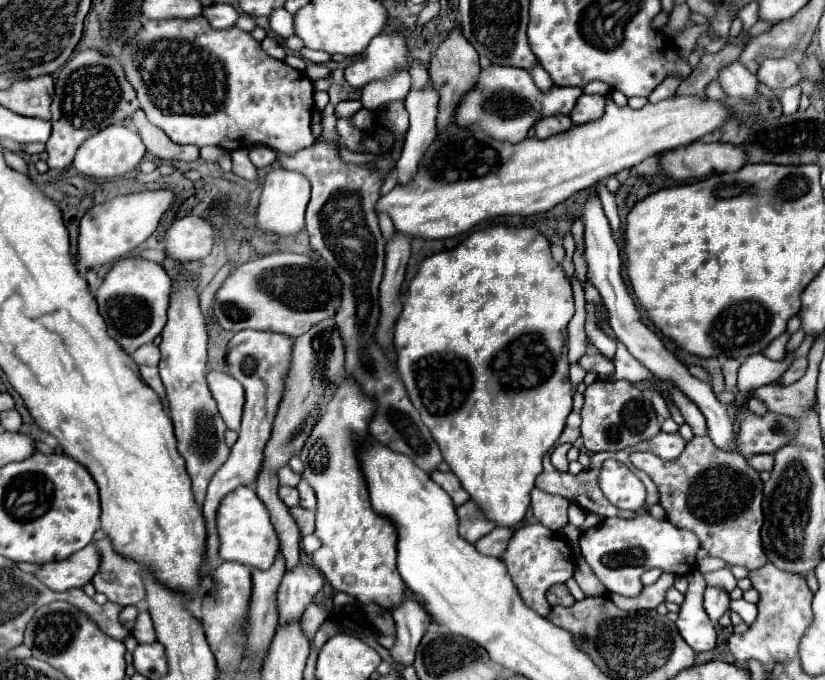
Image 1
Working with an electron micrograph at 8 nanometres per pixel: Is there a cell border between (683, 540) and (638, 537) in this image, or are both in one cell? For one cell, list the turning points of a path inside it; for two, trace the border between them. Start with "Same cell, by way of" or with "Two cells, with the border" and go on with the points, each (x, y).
Same cell, by way of (660, 542)

